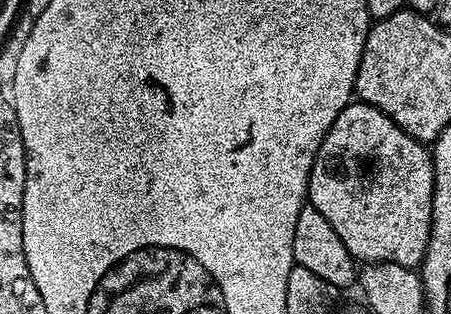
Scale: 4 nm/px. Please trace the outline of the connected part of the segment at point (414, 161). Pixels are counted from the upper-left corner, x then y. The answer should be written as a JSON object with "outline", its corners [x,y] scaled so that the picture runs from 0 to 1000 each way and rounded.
{"outline":[[[780,318],[747,369],[747,382],[738,382],[738,408],[729,408],[721,446],[712,446],[712,471],[694,510],[694,535],[681,576],[681,624],[687,653],[698,656],[703,675],[712,675],[712,688],[721,688],[721,701],[729,701],[729,713],[738,713],[738,739],[747,739],[747,752],[756,752],[756,777],[765,777],[765,790],[778,806],[778,818],[787,825],[789,838],[869,834],[914,854],[936,850],[956,748],[956,678],[960,675],[960,611],[965,608],[965,538],[956,497],[958,481],[940,455],[907,433],[907,420],[898,420],[869,376],[854,369],[854,357],[807,325]]]}

